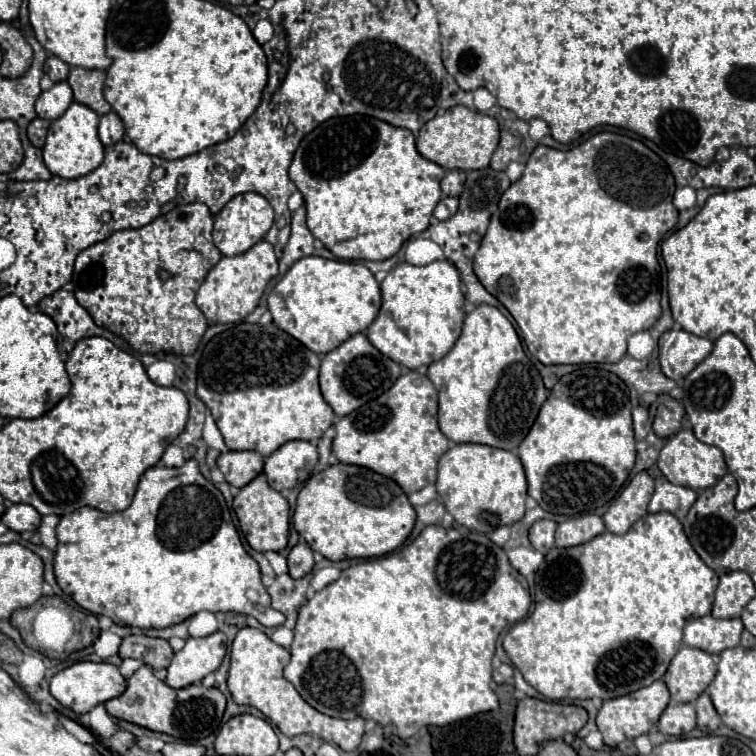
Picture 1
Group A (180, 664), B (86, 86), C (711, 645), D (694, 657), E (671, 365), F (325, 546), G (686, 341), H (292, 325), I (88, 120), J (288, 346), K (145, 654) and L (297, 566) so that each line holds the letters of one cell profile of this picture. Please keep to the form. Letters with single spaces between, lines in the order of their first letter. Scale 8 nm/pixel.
A
B
C
D
E G
F
H
I
J
K
L

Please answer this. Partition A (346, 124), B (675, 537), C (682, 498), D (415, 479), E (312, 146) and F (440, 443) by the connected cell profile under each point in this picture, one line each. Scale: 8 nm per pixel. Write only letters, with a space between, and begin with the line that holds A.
A E
B
C
D F

